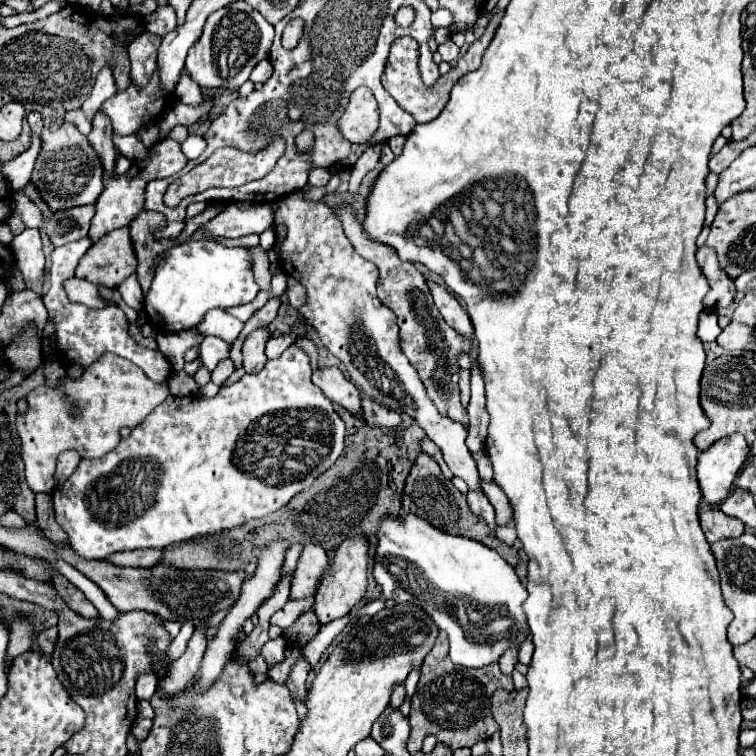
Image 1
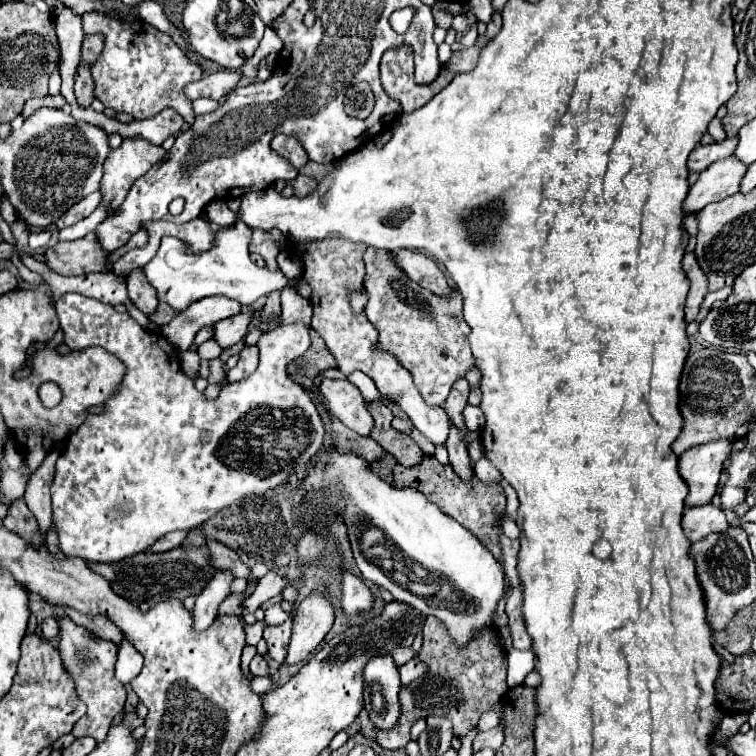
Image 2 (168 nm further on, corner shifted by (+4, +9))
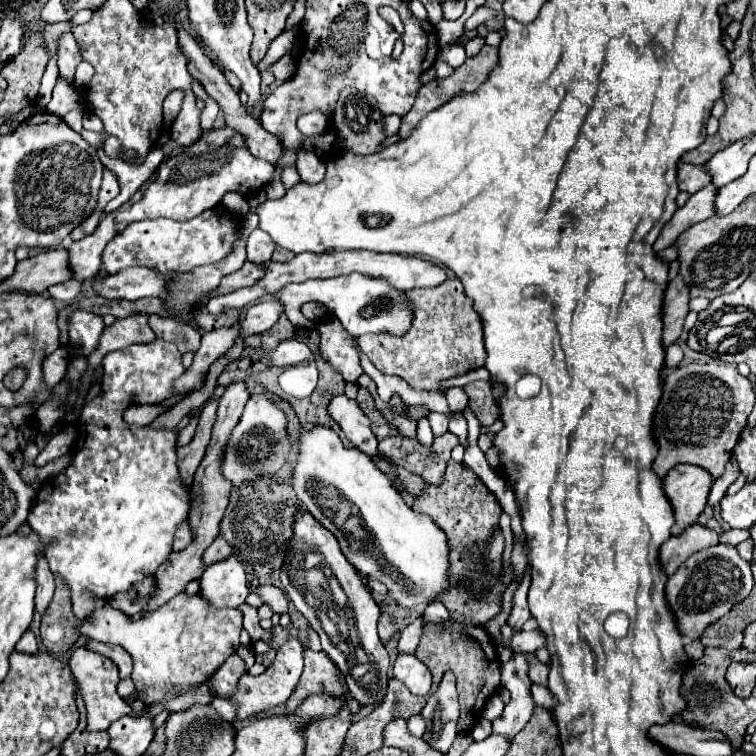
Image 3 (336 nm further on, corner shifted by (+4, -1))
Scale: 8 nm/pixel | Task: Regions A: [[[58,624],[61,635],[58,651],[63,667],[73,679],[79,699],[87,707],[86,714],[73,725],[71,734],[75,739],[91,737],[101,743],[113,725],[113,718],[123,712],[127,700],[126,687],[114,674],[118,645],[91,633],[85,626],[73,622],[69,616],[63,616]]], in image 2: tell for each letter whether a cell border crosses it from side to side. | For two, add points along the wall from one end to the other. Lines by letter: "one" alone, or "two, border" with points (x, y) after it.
A: one

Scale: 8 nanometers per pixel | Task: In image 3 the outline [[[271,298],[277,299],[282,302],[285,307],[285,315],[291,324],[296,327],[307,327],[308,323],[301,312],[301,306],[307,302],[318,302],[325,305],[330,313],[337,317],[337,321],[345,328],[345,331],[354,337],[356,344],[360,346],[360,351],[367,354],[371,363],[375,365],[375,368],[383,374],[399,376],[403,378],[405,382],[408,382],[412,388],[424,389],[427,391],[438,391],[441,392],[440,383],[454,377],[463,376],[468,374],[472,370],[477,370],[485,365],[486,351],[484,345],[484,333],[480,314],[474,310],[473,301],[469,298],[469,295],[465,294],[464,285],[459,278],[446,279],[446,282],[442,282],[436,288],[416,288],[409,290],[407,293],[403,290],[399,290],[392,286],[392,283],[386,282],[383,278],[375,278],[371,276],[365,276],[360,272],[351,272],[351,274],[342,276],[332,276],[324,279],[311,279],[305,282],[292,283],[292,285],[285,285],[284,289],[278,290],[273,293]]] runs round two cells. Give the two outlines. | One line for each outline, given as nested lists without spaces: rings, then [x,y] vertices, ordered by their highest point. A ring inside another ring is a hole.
[[[360,272],[324,279],[311,279],[305,282],[285,285],[284,289],[273,293],[271,298],[282,302],[285,315],[296,327],[307,327],[308,323],[301,312],[301,306],[307,302],[325,305],[345,331],[357,341],[368,334],[387,334],[390,337],[405,335],[412,326],[414,308],[405,291],[392,286],[383,278],[365,276]]]
[[[459,278],[446,279],[436,288],[409,290],[406,295],[412,301],[414,318],[405,335],[368,334],[356,341],[377,370],[403,378],[412,388],[441,392],[441,382],[484,367],[482,320]]]

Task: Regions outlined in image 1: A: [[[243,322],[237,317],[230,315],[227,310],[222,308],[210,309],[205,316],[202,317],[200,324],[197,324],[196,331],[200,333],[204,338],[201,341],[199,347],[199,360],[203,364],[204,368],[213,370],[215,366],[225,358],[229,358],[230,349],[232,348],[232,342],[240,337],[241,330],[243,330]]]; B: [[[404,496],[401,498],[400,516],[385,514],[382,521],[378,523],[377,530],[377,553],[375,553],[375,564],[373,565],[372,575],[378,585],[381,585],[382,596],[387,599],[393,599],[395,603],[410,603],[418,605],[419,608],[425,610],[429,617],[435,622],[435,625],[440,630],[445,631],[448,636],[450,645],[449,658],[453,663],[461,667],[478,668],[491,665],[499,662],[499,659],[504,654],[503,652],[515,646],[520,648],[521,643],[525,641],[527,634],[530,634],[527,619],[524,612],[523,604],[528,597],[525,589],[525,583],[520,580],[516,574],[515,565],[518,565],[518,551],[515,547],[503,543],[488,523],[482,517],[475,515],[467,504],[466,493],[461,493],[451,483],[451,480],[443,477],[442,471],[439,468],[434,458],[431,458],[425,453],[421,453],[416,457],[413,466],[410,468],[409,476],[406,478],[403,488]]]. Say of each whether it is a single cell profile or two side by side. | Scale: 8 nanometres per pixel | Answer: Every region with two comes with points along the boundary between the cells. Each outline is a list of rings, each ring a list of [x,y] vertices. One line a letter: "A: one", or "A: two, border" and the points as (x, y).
A: two, border (204, 337), (207, 335), (219, 336), (231, 344)
B: two, border (402, 514), (417, 514), (450, 534), (462, 535), (481, 542), (496, 550), (514, 566)

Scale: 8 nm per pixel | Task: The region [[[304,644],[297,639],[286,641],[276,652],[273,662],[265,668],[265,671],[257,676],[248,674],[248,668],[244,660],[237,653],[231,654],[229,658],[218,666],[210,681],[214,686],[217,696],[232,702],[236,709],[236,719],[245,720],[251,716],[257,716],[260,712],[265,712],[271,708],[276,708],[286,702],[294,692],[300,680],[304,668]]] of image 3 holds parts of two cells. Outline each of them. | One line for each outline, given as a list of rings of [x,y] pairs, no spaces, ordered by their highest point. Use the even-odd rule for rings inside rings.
[[[290,639],[276,651],[277,655],[273,662],[265,668],[264,672],[255,677],[251,674],[240,676],[236,690],[226,697],[226,700],[232,702],[236,709],[237,720],[245,720],[245,718],[259,715],[260,712],[275,709],[289,699],[304,668],[304,647],[300,640]]]
[[[234,653],[226,658],[221,666],[218,666],[215,674],[210,679],[217,696],[224,698],[232,695],[232,692],[237,688],[240,676],[248,674],[248,668],[243,661],[237,653]]]

